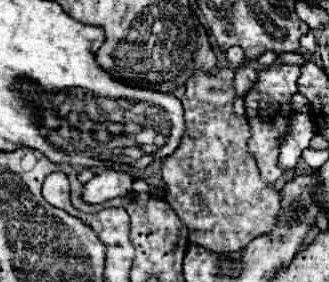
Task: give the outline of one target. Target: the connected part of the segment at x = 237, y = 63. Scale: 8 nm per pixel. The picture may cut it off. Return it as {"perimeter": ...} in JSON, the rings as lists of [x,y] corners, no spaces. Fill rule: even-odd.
{"perimeter":[[[232,46],[230,50],[226,50],[226,60],[230,62],[230,66],[236,70],[244,64],[244,52],[240,50],[240,46]]]}

